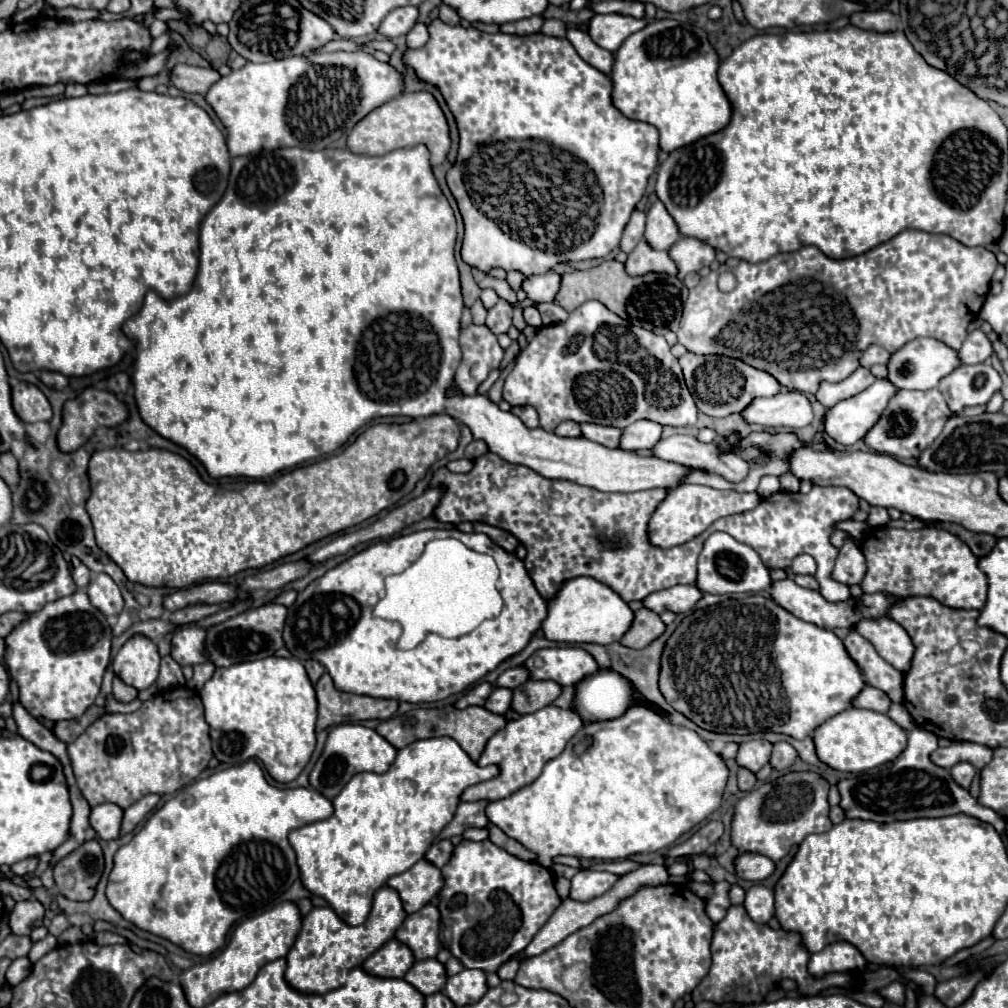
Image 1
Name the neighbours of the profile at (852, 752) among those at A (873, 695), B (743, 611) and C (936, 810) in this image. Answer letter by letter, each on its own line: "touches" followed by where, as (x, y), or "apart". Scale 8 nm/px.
A: touches (869, 709)
B: touches (830, 717)
C: touches (886, 762)

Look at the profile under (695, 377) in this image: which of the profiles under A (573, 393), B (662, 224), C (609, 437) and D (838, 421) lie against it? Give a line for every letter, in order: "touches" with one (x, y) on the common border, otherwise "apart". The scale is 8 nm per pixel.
A: touches (688, 387)
B: apart
C: apart
D: apart

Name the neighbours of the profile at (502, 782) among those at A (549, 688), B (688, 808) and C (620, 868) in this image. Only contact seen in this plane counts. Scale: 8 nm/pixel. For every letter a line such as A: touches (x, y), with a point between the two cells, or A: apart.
A: touches (536, 710)
B: touches (540, 772)
C: apart

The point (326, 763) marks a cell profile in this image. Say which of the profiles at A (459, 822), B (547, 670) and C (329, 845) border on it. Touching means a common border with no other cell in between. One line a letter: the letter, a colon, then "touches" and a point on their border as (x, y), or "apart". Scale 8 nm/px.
A: apart
B: apart
C: touches (365, 771)

